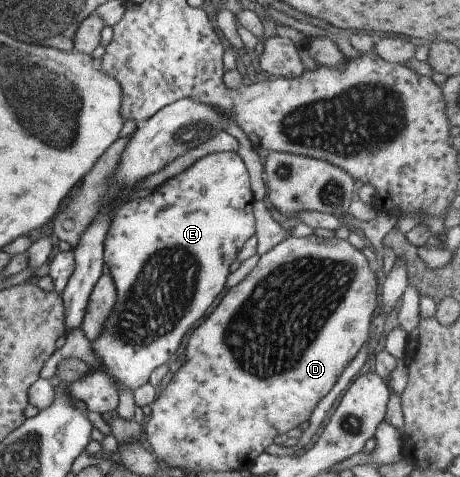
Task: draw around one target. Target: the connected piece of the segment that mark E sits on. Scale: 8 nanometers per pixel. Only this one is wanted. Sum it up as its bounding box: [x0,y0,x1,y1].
[65,151,255,414]

